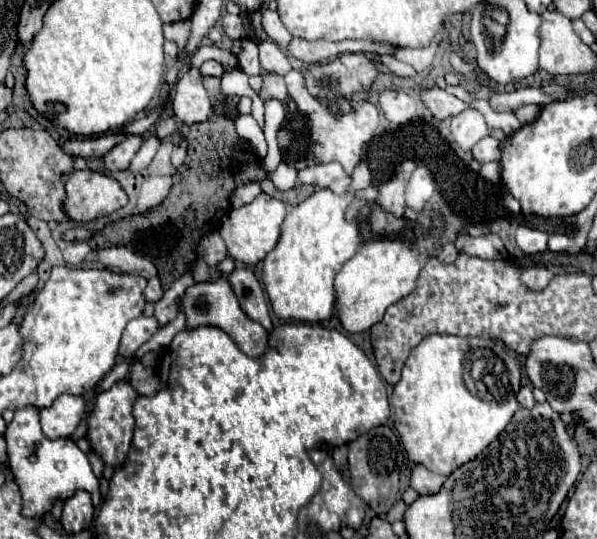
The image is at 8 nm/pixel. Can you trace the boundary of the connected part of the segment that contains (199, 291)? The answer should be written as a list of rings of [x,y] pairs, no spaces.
[[[217,279],[217,281],[209,281],[209,283],[197,283],[193,287],[189,287],[185,291],[185,295],[181,297],[181,311],[187,315],[187,329],[193,327],[201,327],[201,325],[213,325],[223,329],[227,335],[231,335],[231,339],[237,343],[237,347],[247,355],[247,357],[259,357],[265,353],[267,349],[267,341],[269,341],[269,333],[263,325],[251,321],[243,309],[237,303],[237,297],[229,285],[229,281],[225,279]]]

